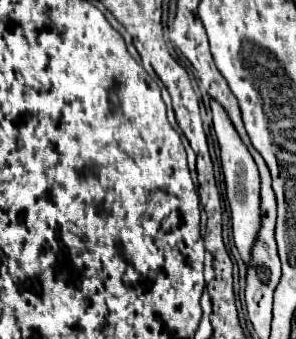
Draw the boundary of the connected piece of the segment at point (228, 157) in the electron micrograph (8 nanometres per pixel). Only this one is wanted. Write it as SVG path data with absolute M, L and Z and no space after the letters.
M211 101L211 111L213 111L213 127L215 135L219 141L221 149L221 169L225 175L225 187L227 187L227 201L233 213L231 225L233 225L233 235L235 235L235 245L243 257L243 261L249 261L249 249L253 247L253 235L257 235L257 229L261 225L261 211L259 211L259 177L257 177L257 167L253 163L253 157L245 149L243 141L237 137L237 131L233 129L233 123L229 117L225 117L225 111L217 101Z

